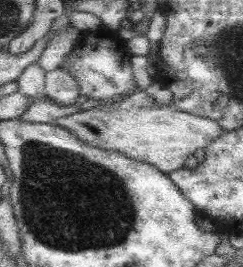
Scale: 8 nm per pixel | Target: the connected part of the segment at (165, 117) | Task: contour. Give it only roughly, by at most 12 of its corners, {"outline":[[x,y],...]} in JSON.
{"outline":[[135,91],[53,124],[165,174],[224,132]]}

